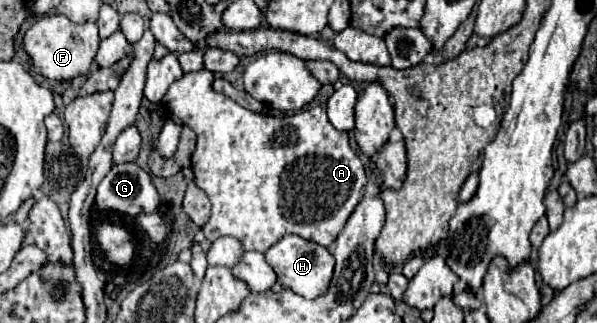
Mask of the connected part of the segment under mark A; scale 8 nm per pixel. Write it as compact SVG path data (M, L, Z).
M199 70L199 72L189 72L185 74L181 80L177 80L175 84L171 84L171 88L167 90L167 94L163 96L163 104L169 108L169 112L173 116L177 116L183 124L187 124L189 128L195 130L197 134L197 148L191 156L191 170L193 170L193 180L195 184L209 196L213 208L211 208L211 218L207 220L207 224L203 226L203 234L209 242L215 242L217 238L221 236L235 236L241 240L243 248L245 250L259 250L259 252L265 252L267 248L271 248L273 244L277 244L283 236L287 234L297 234L305 240L313 240L321 246L329 246L337 234L343 230L347 218L351 216L355 204L363 198L363 188L367 184L367 176L365 176L365 168L363 168L363 162L359 160L359 156L351 150L349 146L349 136L347 132L339 132L333 128L333 124L329 122L327 114L325 114L325 108L323 106L313 106L313 108L307 108L307 110L301 110L297 114L291 114L291 116L267 116L267 114L257 114L257 112L251 112L243 106L239 106L235 100L215 92L211 88L213 84L213 74L207 72L207 70Z

